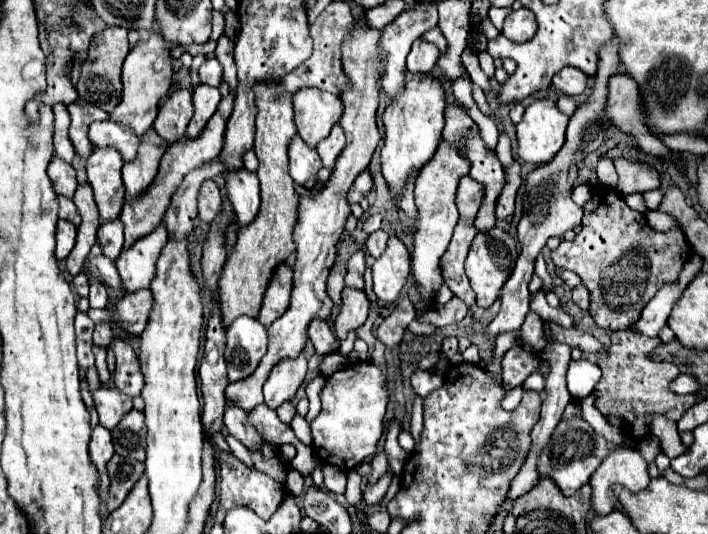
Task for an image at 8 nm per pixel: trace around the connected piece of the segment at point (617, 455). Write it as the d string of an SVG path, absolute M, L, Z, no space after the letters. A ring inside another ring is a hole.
M615 449L601 461L601 467L591 477L593 487L593 511L597 515L607 515L613 509L619 509L619 501L613 493L613 485L625 485L629 491L639 493L649 485L647 461L637 449Z

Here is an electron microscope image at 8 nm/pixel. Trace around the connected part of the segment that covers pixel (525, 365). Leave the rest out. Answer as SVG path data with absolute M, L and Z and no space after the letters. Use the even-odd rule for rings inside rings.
M519 345L511 347L503 361L501 361L501 369L503 369L503 387L509 391L517 385L523 385L523 381L535 371L535 367L539 365L539 357L533 353L523 351Z

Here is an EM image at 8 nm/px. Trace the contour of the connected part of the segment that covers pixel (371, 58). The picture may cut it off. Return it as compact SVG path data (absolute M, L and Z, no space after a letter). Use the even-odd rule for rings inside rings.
M355 19L353 31L345 37L345 43L341 45L343 51L343 71L349 79L349 91L341 91L341 99L345 103L343 115L341 115L341 127L345 131L345 151L341 151L341 157L337 157L337 163L333 167L331 179L323 185L321 191L313 191L311 195L299 197L297 207L297 223L293 229L293 241L297 245L297 259L293 265L293 291L291 291L291 303L287 311L267 329L269 335L269 351L261 359L259 367L255 369L249 379L241 379L237 383L229 383L225 395L229 403L237 403L245 413L251 413L257 405L263 403L261 387L267 381L273 365L277 365L281 359L295 359L303 349L307 341L307 325L311 319L329 319L333 301L329 299L325 291L327 275L335 263L337 255L337 241L345 229L345 221L351 215L347 191L357 179L361 171L369 167L371 155L379 143L379 131L377 131L377 105L379 105L379 81L381 81L381 59L385 59L385 53L379 45L381 31L367 25L367 19Z

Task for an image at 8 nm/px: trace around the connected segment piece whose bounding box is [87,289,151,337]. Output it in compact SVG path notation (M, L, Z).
M151 291L125 293L111 309L92 309L87 314L94 323L119 323L125 335L137 337L147 325L151 311Z

